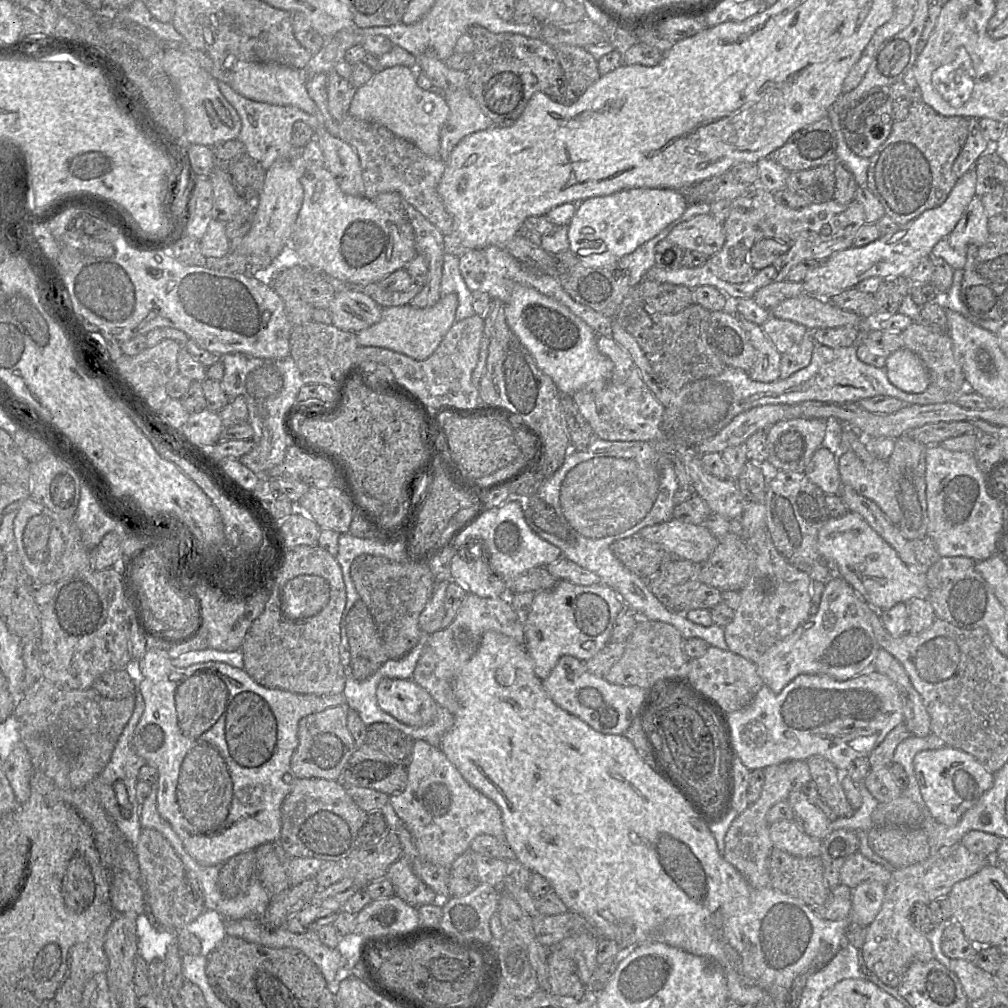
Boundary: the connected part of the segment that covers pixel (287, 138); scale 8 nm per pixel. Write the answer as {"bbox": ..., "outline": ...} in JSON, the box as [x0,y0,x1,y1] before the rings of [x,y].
{"bbox":[218,82,317,170],"outline":[[[218,82],[218,86],[222,95],[234,107],[234,109],[236,110],[236,112],[238,113],[241,119],[241,130],[237,139],[245,145],[246,153],[250,155],[252,158],[259,161],[265,170],[271,167],[271,165],[278,159],[289,159],[292,156],[297,155],[299,153],[300,149],[294,148],[293,145],[291,144],[292,125],[296,121],[303,121],[309,124],[314,130],[314,136],[315,136],[315,129],[317,128],[317,119],[313,117],[311,114],[308,114],[307,112],[294,106],[273,105],[269,103],[250,100],[242,96],[238,92],[236,92],[226,82]]]}

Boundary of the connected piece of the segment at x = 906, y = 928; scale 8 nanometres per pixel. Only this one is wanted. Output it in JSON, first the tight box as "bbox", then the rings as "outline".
{"bbox":[859,843,994,988],"outline":[[[961,843],[942,847],[926,860],[902,869],[894,869],[889,882],[886,884],[885,896],[879,913],[874,921],[867,926],[865,942],[859,954],[866,967],[884,984],[897,988],[903,979],[908,967],[916,961],[929,961],[934,958],[932,945],[926,935],[917,931],[910,922],[910,911],[915,903],[926,906],[936,899],[948,897],[952,887],[976,874],[986,864],[994,862],[993,859],[983,859],[971,853]]]}

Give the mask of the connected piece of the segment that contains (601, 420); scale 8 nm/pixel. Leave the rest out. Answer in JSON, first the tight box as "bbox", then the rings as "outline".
{"bbox":[571,336,665,443],"outline":[[[597,336],[599,351],[613,363],[612,376],[606,387],[597,394],[578,391],[571,396],[580,414],[591,426],[595,436],[609,442],[641,441],[653,443],[663,439],[662,417],[665,407],[657,400],[651,390],[644,383],[638,368],[629,354],[611,337]]]}

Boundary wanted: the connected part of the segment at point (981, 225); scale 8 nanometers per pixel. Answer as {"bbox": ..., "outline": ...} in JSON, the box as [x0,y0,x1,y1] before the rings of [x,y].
{"bbox":[948,196,990,255],"outline":[[[975,196],[948,236],[950,246],[961,255],[966,255],[969,246],[983,245],[990,234],[988,219],[981,197]]]}

